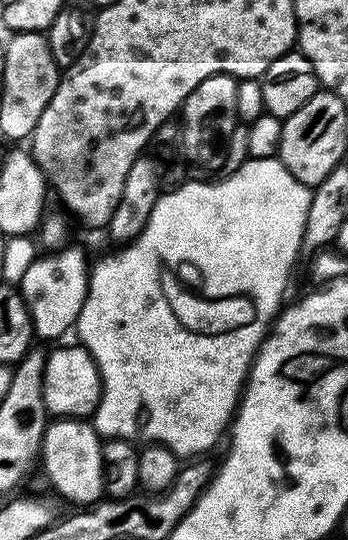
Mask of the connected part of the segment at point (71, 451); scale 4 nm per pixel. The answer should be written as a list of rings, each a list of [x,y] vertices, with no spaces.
[[[56,417],[44,429],[38,456],[39,466],[44,466],[48,483],[64,499],[78,505],[93,505],[104,495],[102,477],[102,449],[104,443],[91,422],[84,419]]]

